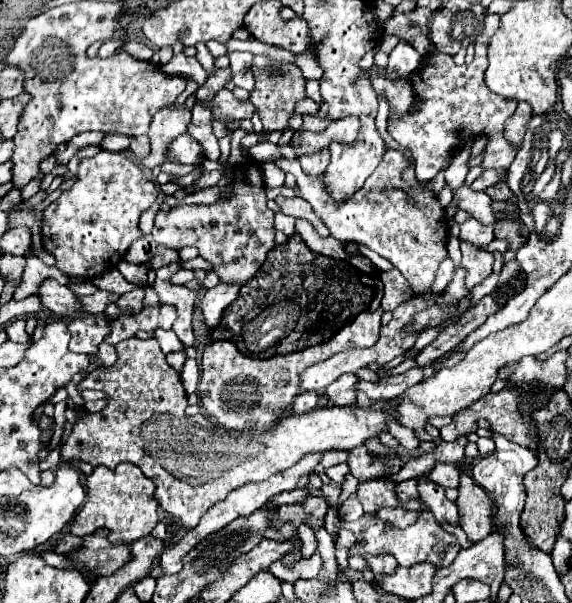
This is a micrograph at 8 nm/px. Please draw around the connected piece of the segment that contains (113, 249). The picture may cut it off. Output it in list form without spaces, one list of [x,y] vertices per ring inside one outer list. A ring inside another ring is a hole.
[[[100,150],[96,156],[80,162],[74,186],[44,210],[40,218],[44,250],[56,258],[56,268],[68,276],[100,276],[116,268],[130,244],[142,236],[138,228],[140,214],[154,204],[156,196],[156,184],[134,162],[124,154]]]

